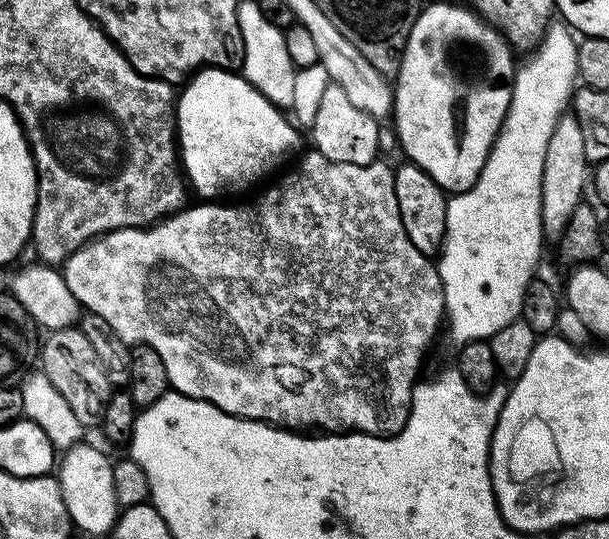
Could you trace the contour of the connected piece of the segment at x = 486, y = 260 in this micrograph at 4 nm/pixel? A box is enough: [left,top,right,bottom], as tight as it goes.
[436,21,578,341]

